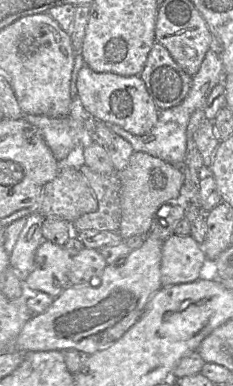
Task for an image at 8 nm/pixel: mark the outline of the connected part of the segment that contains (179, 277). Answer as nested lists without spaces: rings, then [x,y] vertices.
[[[172,234],[162,245],[160,268],[162,286],[198,280],[206,258],[202,246],[192,236]]]

